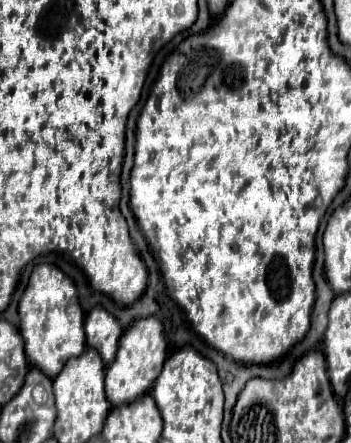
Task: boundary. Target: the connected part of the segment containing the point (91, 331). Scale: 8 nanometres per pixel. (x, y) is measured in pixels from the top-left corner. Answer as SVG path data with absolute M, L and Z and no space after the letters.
M94 307L86 317L84 329L88 345L100 353L104 365L108 367L118 351L118 341L122 335L120 323L104 307Z

